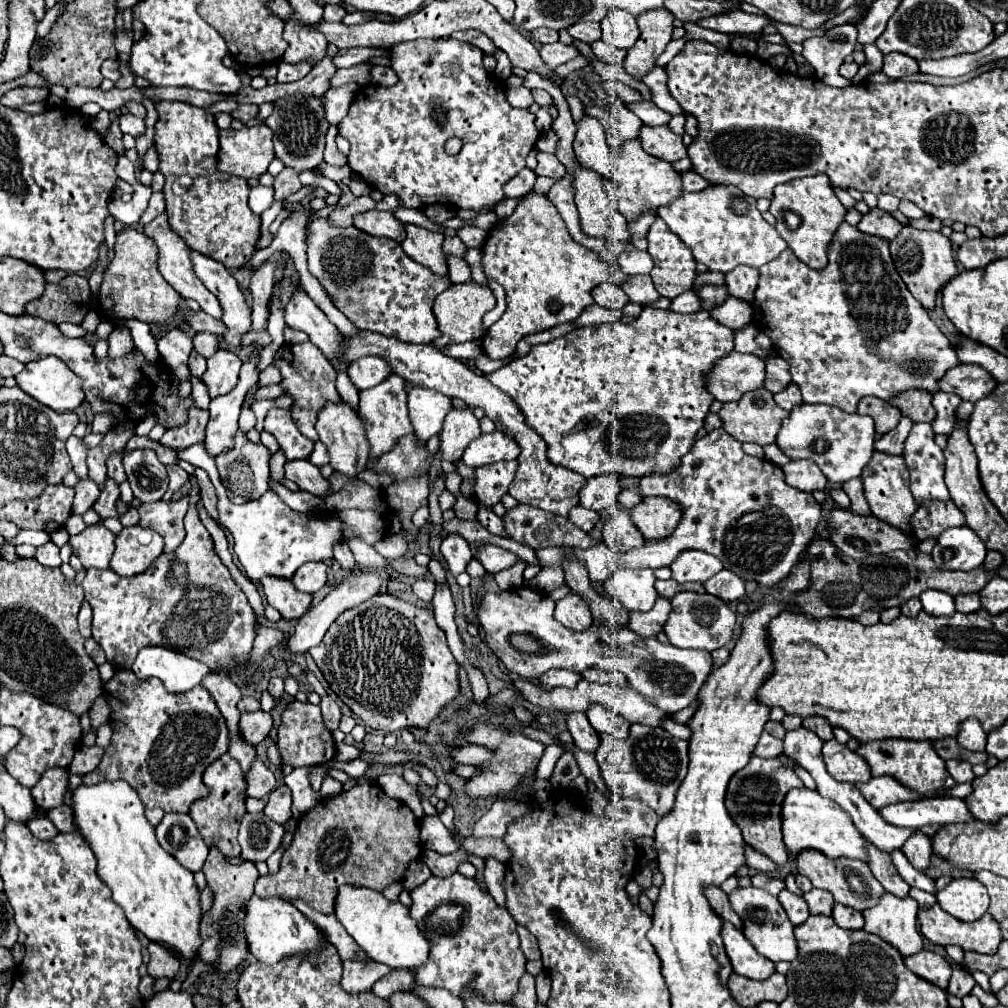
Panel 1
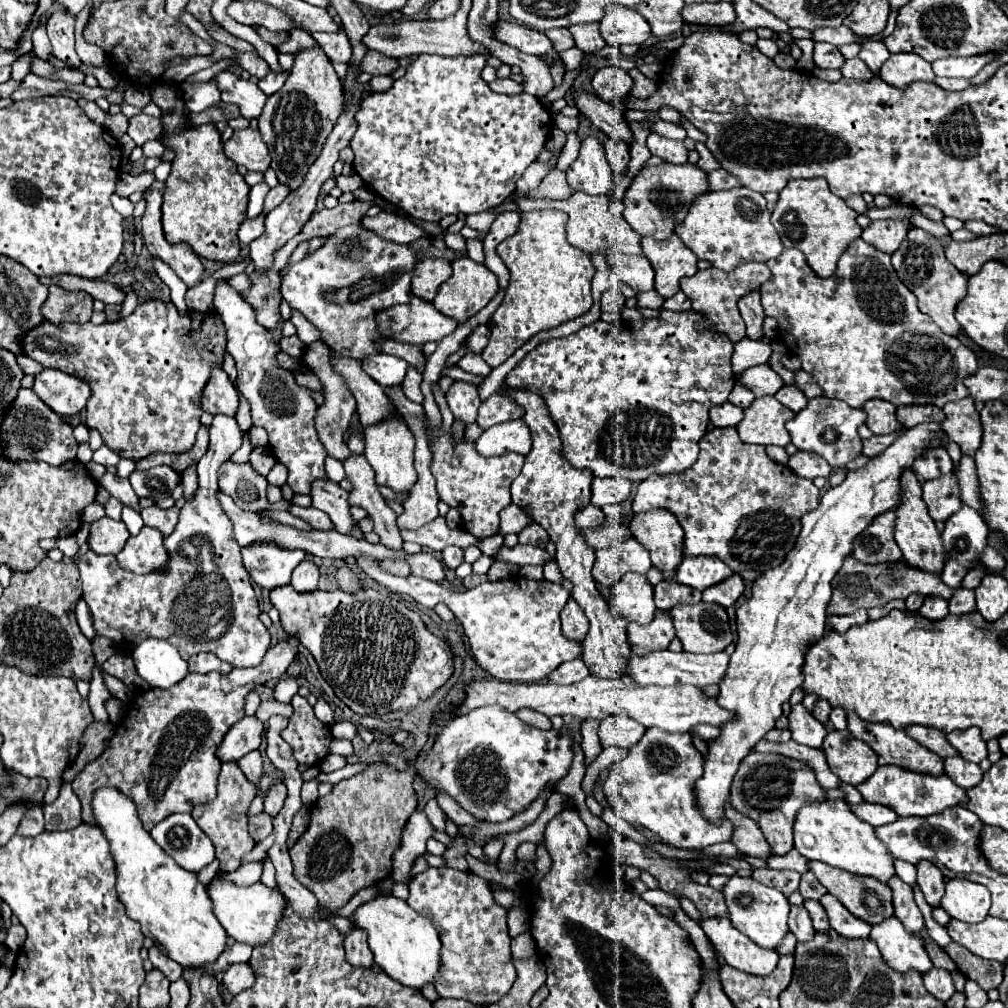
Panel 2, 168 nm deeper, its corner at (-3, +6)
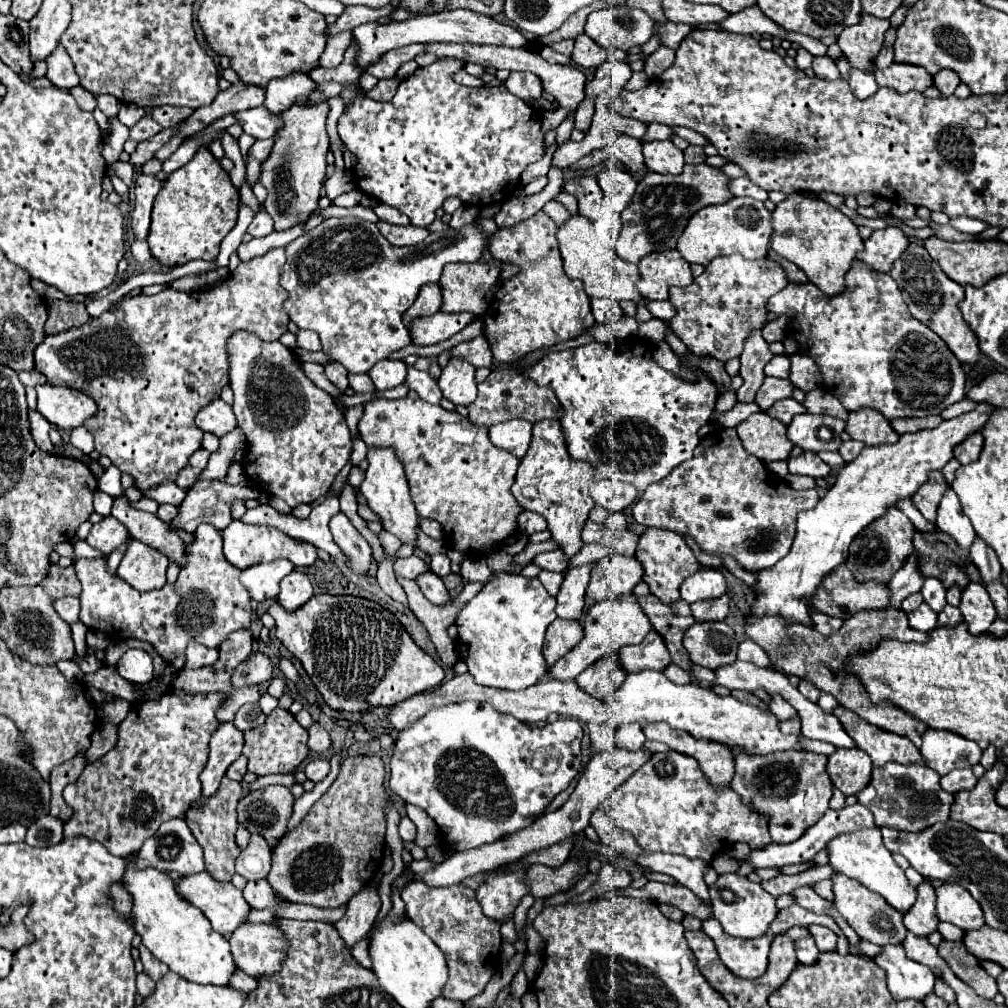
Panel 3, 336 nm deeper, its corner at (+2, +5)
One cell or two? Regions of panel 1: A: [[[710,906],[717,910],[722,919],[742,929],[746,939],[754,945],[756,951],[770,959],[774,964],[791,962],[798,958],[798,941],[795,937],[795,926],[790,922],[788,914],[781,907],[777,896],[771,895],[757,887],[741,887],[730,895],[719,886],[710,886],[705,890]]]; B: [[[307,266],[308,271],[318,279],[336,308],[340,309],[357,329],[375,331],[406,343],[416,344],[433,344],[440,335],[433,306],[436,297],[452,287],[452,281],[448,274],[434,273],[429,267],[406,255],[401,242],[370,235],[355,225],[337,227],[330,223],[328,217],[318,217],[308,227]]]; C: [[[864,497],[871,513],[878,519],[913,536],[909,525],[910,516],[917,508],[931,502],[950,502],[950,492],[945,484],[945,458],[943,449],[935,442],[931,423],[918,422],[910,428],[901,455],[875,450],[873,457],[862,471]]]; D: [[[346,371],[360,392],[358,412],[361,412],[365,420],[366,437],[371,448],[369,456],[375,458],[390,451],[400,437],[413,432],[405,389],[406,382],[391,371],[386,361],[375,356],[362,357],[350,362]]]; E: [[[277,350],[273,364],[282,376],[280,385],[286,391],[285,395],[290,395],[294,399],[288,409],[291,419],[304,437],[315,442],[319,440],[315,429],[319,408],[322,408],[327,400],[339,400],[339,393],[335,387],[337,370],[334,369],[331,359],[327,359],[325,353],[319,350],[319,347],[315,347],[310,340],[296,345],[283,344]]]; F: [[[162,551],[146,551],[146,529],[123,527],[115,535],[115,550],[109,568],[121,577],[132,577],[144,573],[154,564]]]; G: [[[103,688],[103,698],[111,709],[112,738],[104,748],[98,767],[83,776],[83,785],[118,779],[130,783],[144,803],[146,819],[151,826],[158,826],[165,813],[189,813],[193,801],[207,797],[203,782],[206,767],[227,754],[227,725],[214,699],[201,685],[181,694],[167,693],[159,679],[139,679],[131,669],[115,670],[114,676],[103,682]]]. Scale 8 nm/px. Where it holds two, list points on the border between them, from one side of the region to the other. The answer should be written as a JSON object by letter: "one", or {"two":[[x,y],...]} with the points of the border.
{"A":{"two":[[729,895],[729,903],[740,917],[742,928]]},"B":"one","C":{"two":[[901,454],[908,471],[909,490],[917,507]]},"D":{"two":[[393,372],[370,388],[359,391]]},"E":"one","F":"one","G":"one"}

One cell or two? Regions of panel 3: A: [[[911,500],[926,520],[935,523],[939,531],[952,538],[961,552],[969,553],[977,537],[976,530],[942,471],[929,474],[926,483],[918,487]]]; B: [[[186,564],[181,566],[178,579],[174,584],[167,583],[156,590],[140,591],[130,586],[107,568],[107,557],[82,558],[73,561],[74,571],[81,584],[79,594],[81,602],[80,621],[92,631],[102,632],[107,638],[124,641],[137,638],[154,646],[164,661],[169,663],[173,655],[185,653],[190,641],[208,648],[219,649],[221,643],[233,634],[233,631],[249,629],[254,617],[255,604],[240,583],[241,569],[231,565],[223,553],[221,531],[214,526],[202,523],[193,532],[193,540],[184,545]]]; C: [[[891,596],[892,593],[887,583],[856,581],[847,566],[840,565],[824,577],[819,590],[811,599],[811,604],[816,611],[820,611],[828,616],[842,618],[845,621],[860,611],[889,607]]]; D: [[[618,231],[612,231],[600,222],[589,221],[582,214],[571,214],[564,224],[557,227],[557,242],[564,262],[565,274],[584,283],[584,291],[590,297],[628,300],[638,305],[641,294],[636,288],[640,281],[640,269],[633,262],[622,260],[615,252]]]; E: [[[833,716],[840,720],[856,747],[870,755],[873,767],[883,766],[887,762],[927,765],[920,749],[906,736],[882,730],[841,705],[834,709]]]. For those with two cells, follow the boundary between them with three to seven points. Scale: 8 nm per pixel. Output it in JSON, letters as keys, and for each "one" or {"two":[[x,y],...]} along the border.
{"A":{"two":[[950,489],[940,498],[935,522]]},"B":"one","C":"one","D":"one","E":"one"}

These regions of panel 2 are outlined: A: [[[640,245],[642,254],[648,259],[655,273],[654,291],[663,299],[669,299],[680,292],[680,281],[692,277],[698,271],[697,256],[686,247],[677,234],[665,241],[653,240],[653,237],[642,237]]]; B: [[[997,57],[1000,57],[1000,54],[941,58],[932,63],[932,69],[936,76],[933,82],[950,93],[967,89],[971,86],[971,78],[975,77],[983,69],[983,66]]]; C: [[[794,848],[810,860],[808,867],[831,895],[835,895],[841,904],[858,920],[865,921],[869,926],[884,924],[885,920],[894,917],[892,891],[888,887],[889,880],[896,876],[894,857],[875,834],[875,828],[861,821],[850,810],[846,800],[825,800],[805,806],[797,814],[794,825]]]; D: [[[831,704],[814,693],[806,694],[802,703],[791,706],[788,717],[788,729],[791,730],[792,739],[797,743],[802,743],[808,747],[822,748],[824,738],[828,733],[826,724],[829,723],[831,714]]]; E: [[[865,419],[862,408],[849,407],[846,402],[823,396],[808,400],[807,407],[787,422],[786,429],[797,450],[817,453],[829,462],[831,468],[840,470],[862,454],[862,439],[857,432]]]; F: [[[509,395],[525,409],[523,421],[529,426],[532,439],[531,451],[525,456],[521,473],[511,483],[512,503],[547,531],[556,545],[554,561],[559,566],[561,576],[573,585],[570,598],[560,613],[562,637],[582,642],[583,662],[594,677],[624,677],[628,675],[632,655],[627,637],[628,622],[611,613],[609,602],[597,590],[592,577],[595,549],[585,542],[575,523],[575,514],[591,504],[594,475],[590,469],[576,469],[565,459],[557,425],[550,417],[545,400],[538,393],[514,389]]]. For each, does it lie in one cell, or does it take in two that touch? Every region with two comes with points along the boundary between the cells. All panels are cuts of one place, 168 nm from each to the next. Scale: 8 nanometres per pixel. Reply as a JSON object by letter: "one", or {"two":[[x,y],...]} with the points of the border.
{"A":"one","B":{"two":[[936,77],[954,76],[970,79]]},"C":{"two":[[810,861],[818,860],[831,867],[872,877],[887,885]]},"D":{"two":[[801,704],[820,722],[825,724]]},"E":"one","F":{"two":[[570,598],[578,605],[589,623],[589,628],[582,642]]}}

